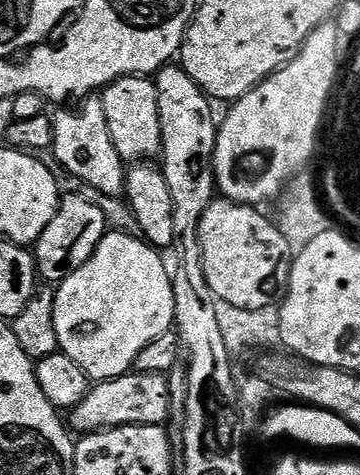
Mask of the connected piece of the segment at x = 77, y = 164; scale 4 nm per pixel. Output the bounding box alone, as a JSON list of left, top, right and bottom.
[53,95,127,197]

